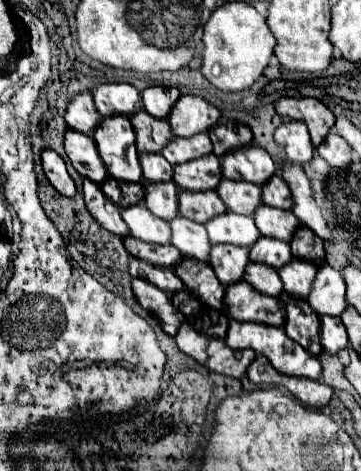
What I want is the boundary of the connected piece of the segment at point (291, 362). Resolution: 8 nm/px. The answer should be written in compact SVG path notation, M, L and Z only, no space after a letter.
M231 319L225 343L231 349L253 349L255 353L263 353L279 373L287 373L287 375L295 375L295 377L311 377L311 379L317 379L321 373L319 359L315 355L307 353L299 343L291 341L285 335L283 327L267 327L263 323L239 323L239 321Z

